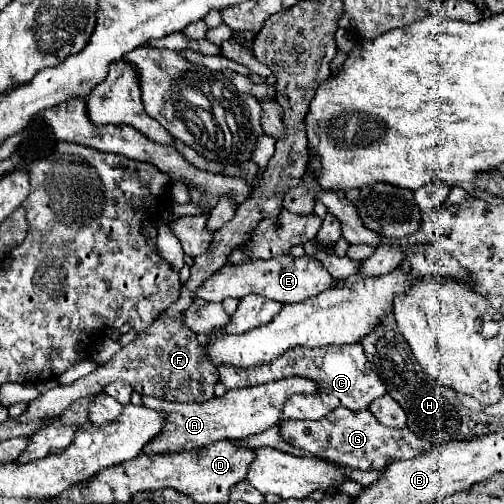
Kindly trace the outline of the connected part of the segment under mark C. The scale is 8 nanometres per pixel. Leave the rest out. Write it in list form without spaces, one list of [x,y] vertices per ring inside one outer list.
[[[360,342],[346,344],[346,346],[324,346],[324,348],[292,348],[292,352],[286,352],[284,356],[278,356],[276,360],[272,360],[272,364],[262,364],[260,368],[224,368],[224,364],[220,364],[218,372],[220,372],[220,382],[228,390],[282,380],[288,376],[302,376],[302,378],[314,380],[318,384],[316,394],[312,396],[296,394],[284,402],[282,414],[288,420],[302,420],[302,418],[320,420],[338,406],[344,406],[350,410],[366,410],[372,400],[386,394],[384,384],[370,370],[370,364],[364,356]]]

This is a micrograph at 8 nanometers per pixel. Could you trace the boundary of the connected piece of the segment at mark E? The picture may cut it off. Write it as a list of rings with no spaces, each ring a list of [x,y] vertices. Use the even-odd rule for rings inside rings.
[[[290,254],[284,256],[276,256],[270,260],[254,260],[254,262],[244,262],[244,264],[224,264],[218,272],[214,272],[206,284],[202,284],[196,292],[194,298],[202,298],[206,302],[222,302],[224,298],[244,298],[248,294],[258,294],[276,302],[302,302],[308,300],[320,292],[324,292],[324,288],[330,288],[334,284],[334,278],[328,274],[328,270],[322,266],[322,262],[318,262],[312,256],[302,256],[302,258],[294,258]]]

